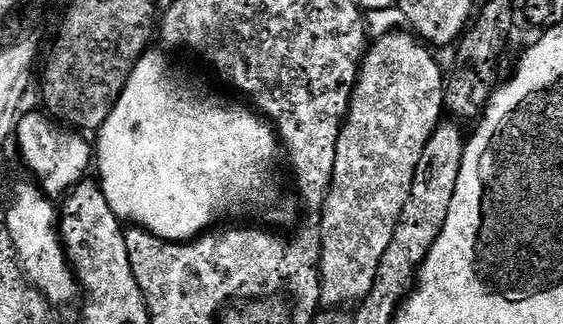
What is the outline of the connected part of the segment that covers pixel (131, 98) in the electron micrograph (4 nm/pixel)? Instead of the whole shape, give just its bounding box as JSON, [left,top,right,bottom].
[96,50,294,242]

